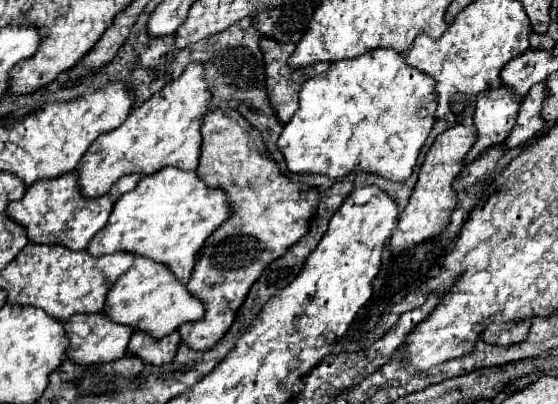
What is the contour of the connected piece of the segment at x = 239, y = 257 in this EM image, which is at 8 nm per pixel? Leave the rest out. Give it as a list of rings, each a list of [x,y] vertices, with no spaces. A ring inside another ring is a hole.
[[[214,109],[202,121],[202,155],[198,173],[210,187],[222,187],[228,193],[232,215],[198,253],[196,267],[188,281],[194,297],[204,301],[206,315],[200,321],[178,327],[182,343],[190,349],[214,347],[230,329],[238,309],[242,307],[252,283],[278,257],[282,257],[310,227],[314,209],[318,207],[316,187],[296,186],[270,159],[260,153],[262,135],[238,111]]]

